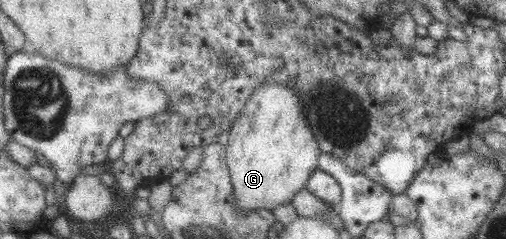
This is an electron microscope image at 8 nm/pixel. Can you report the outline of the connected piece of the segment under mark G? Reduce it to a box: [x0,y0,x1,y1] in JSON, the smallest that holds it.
[225,83,320,211]

